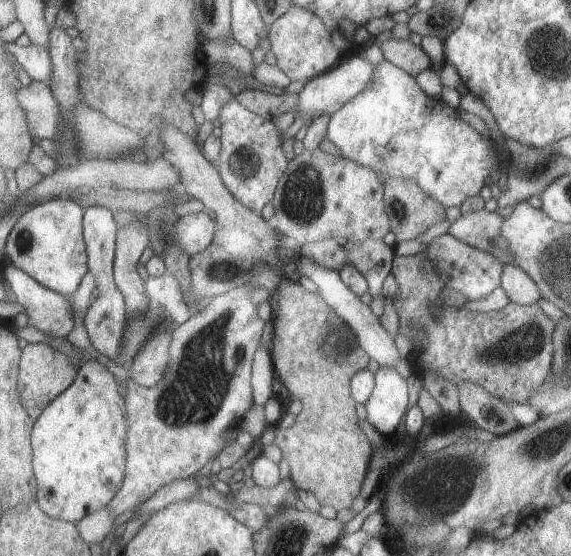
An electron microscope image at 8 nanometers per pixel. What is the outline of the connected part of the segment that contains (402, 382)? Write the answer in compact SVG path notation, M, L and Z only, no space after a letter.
M383 367L376 374L376 390L366 405L370 423L385 437L393 438L407 417L409 392L407 379L397 370Z

